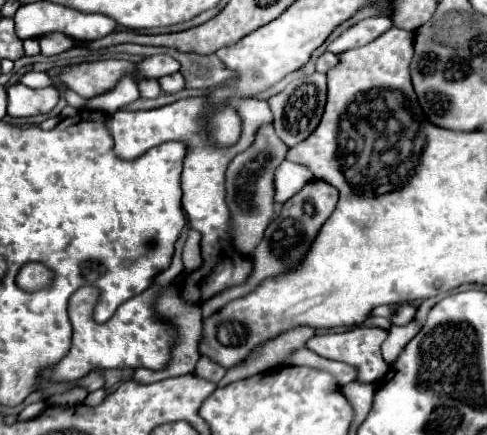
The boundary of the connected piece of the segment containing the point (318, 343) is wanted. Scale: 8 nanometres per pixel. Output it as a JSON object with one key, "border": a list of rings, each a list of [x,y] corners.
{"border":[[[356,327],[344,333],[326,333],[326,335],[314,335],[308,341],[308,349],[326,357],[326,359],[334,359],[334,361],[342,361],[348,363],[352,367],[358,369],[358,379],[364,383],[372,383],[382,379],[388,372],[389,365],[382,359],[380,353],[380,345],[384,343],[384,339],[388,337],[388,331],[378,329],[378,327]]]}

